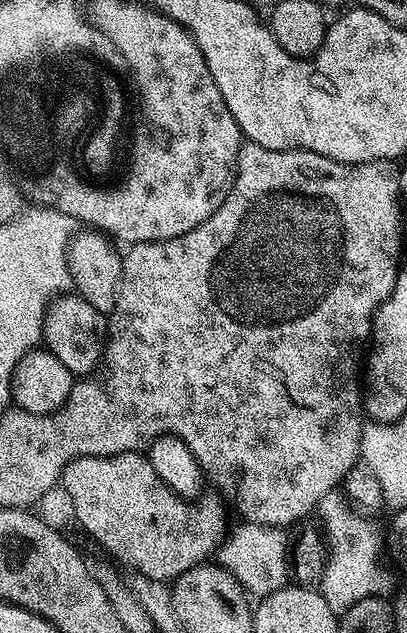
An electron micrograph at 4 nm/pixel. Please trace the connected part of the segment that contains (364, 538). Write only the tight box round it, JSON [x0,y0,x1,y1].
[321,502,391,616]

